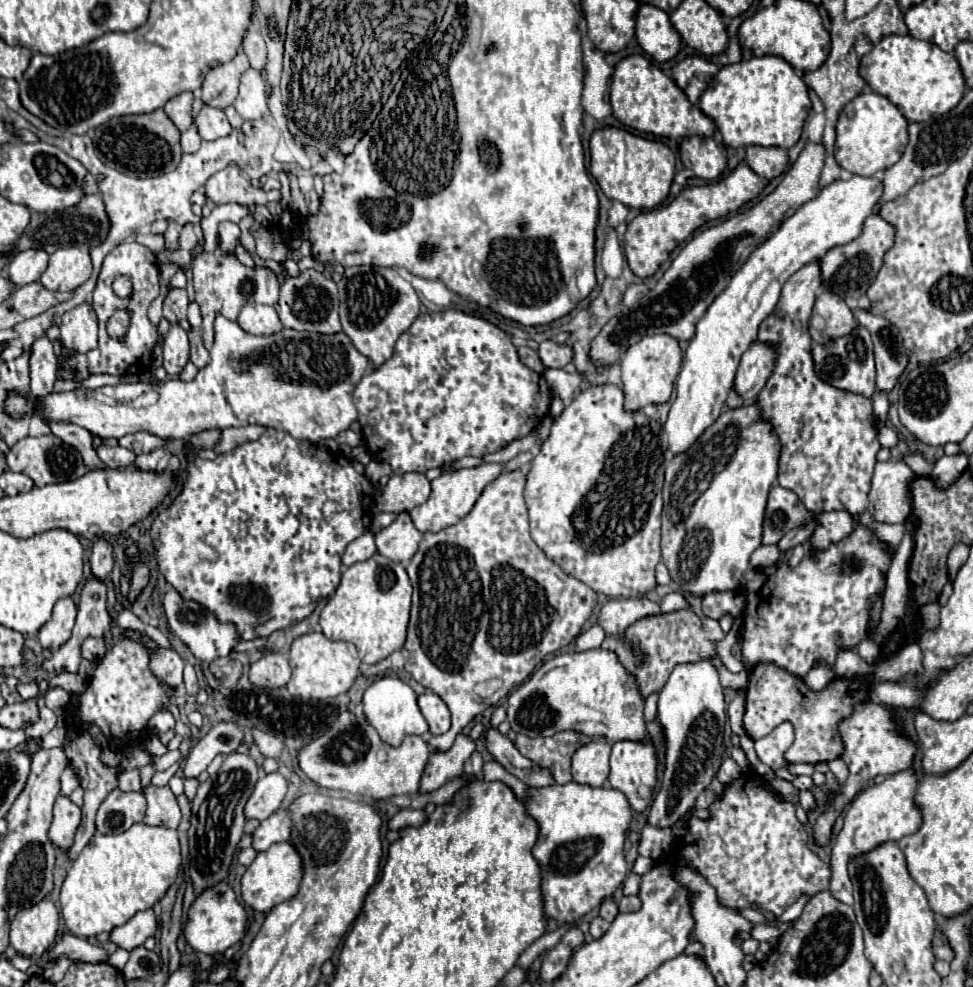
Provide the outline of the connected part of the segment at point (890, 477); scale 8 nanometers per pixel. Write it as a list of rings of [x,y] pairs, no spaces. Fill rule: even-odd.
[[[885,461],[875,465],[869,491],[869,511],[881,523],[905,523],[911,511],[907,497],[915,473],[903,461]]]

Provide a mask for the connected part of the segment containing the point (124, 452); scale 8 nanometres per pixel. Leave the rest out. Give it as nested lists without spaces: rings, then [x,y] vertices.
[[[99,447],[99,459],[111,469],[125,469],[135,463],[135,453],[125,447]]]

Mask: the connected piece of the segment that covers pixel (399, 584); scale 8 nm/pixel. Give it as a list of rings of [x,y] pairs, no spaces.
[[[375,553],[371,559],[355,563],[343,571],[339,587],[319,615],[319,625],[327,639],[355,643],[363,663],[379,663],[403,647],[407,637],[409,609],[411,583],[405,569],[399,563]]]

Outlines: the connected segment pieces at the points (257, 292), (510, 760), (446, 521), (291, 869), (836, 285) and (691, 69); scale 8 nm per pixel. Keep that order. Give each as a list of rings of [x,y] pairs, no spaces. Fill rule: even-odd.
[[[219,249],[213,253],[197,253],[193,259],[193,285],[195,285],[195,299],[201,307],[203,315],[203,341],[205,347],[213,347],[213,321],[215,315],[223,315],[229,321],[237,321],[237,315],[245,303],[263,303],[263,305],[275,305],[279,299],[279,281],[277,275],[269,269],[255,267],[249,269],[243,263],[237,261],[237,257],[223,255]]]
[[[499,705],[493,713],[491,719],[491,729],[487,731],[487,749],[493,753],[495,761],[499,761],[511,775],[515,775],[517,779],[521,779],[523,783],[527,783],[529,787],[547,787],[547,785],[555,785],[555,777],[551,773],[551,769],[541,767],[537,763],[533,763],[531,759],[523,757],[515,745],[503,737],[497,727],[501,721],[505,721],[507,711],[503,705]]]
[[[483,463],[479,467],[473,469],[457,469],[457,471],[447,471],[441,473],[437,479],[431,481],[431,495],[423,505],[417,505],[415,509],[409,511],[415,527],[425,533],[425,531],[441,531],[449,525],[455,525],[457,521],[461,521],[475,505],[475,501],[479,499],[481,491],[495,481],[503,471],[501,463]]]
[[[291,841],[275,843],[271,845],[271,849],[259,853],[255,861],[247,867],[241,879],[243,903],[253,911],[271,911],[275,905],[291,899],[297,893],[301,879],[303,879],[303,859],[299,857],[299,853],[295,853]]]
[[[877,213],[871,215],[865,221],[863,233],[855,241],[829,249],[827,255],[821,259],[823,285],[843,299],[847,299],[847,297],[859,299],[861,295],[865,295],[865,291],[875,281],[875,271],[879,273],[879,269],[883,265],[883,255],[893,247],[893,239],[895,239],[895,227],[887,221],[883,221]]]
[[[689,55],[673,67],[675,83],[685,91],[691,103],[697,103],[709,81],[715,77],[719,67],[705,57]]]

